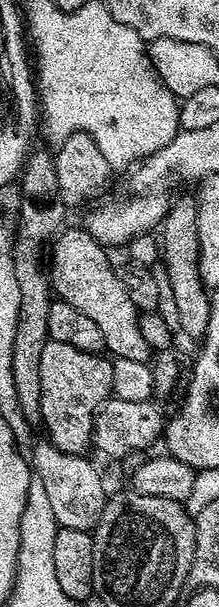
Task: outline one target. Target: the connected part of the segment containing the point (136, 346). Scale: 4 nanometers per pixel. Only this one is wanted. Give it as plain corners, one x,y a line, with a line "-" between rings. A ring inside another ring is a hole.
63,228
52,242
48,253
48,272
53,292
61,300
72,303
76,311
93,319
104,334
105,352
120,359
140,359
149,362
152,357
144,335
140,333
140,311
128,299
119,270
114,270
107,250
85,228

